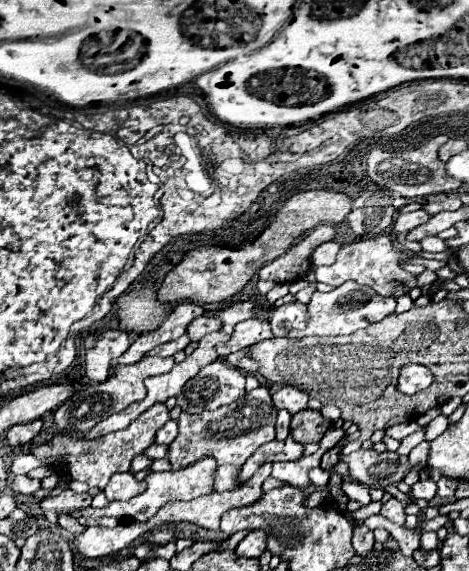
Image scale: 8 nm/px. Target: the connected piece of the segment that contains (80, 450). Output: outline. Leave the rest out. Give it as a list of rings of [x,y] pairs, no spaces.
[[[164,403],[152,405],[148,411],[144,411],[138,419],[134,419],[126,429],[116,431],[116,433],[106,433],[96,439],[86,439],[84,435],[74,435],[74,433],[58,433],[50,437],[48,441],[42,441],[30,453],[42,461],[46,461],[50,467],[54,467],[58,473],[68,475],[74,481],[84,481],[90,487],[104,489],[108,479],[114,473],[128,473],[130,463],[136,455],[144,453],[156,439],[156,431],[170,419],[168,407]]]

